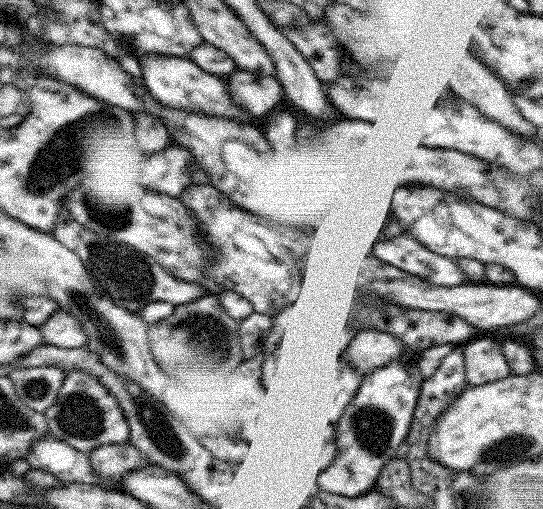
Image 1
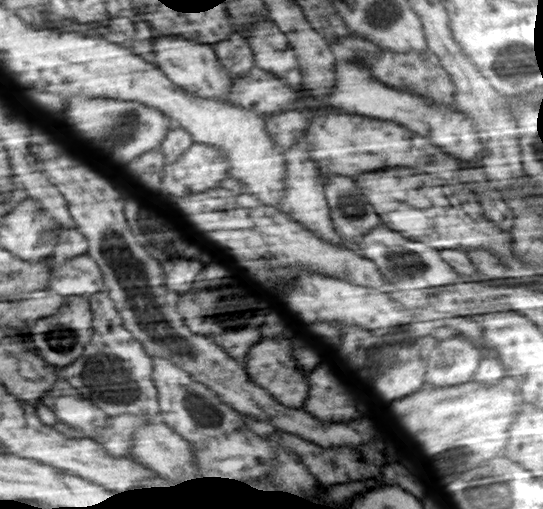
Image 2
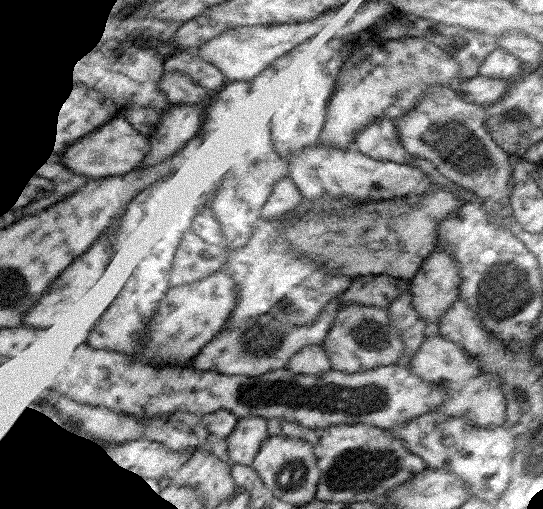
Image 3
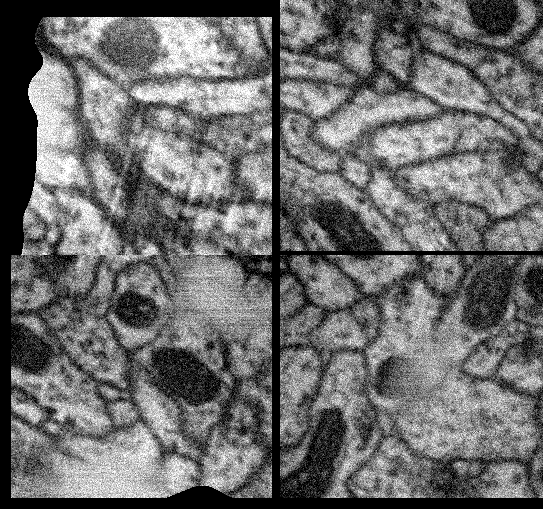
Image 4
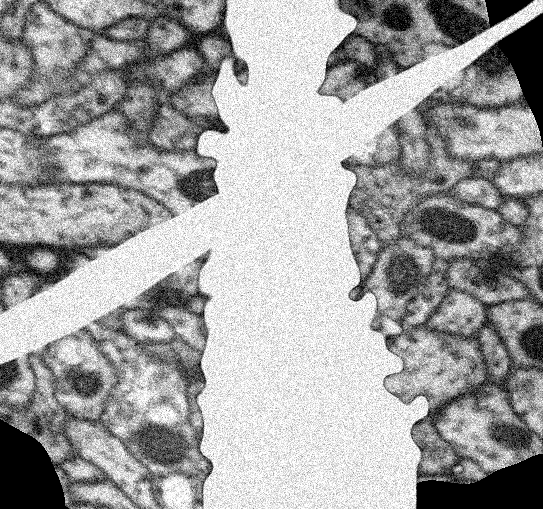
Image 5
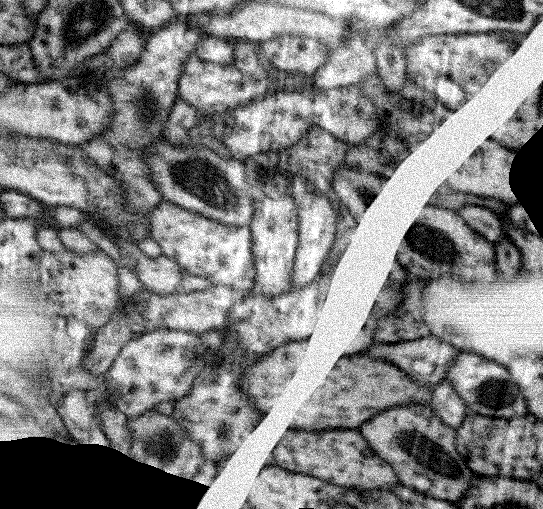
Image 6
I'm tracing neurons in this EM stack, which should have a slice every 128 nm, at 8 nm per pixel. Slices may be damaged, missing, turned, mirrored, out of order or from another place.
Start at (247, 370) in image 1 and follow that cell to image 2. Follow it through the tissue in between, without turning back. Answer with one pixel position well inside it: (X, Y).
(271, 366)

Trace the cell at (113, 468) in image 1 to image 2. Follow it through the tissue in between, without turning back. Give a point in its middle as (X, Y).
(116, 437)

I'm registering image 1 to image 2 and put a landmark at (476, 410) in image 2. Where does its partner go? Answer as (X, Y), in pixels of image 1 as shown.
(508, 409)

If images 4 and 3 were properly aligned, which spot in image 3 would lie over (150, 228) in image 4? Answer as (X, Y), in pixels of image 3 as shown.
(199, 404)

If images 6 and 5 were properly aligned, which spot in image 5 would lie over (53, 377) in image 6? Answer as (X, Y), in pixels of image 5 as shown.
(144, 469)

